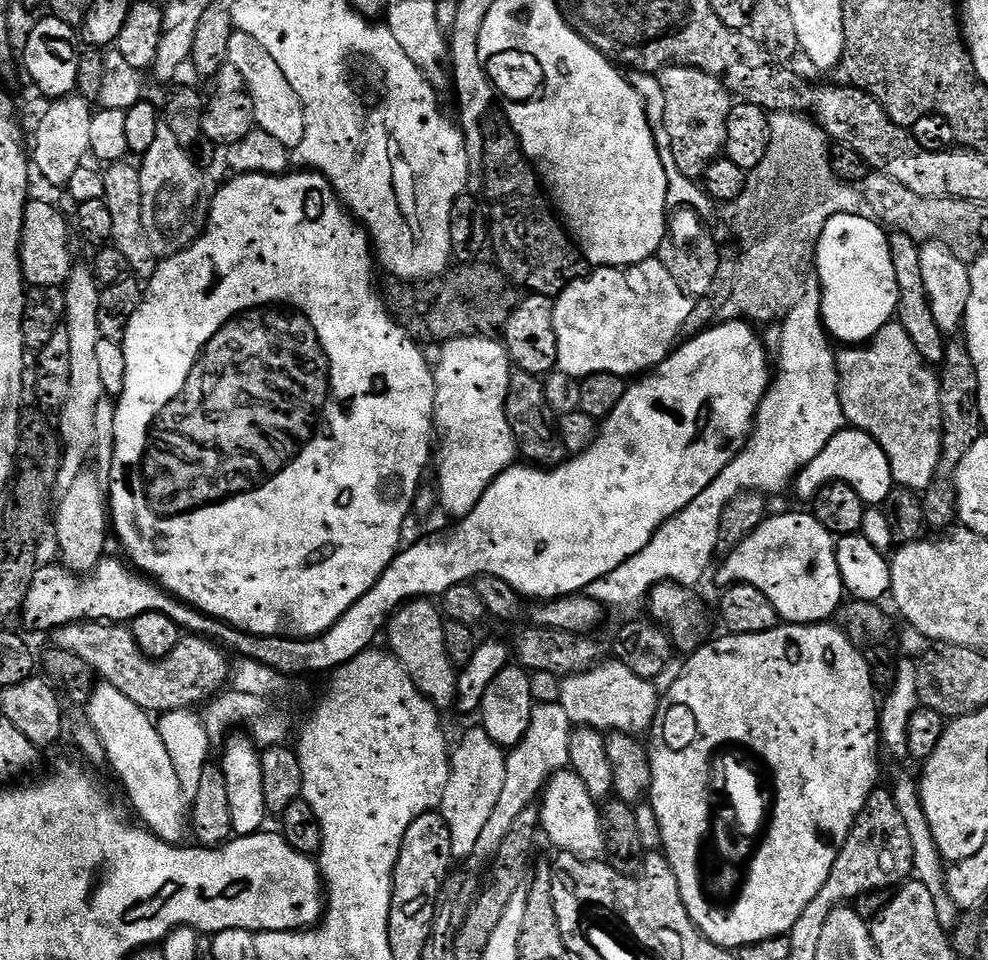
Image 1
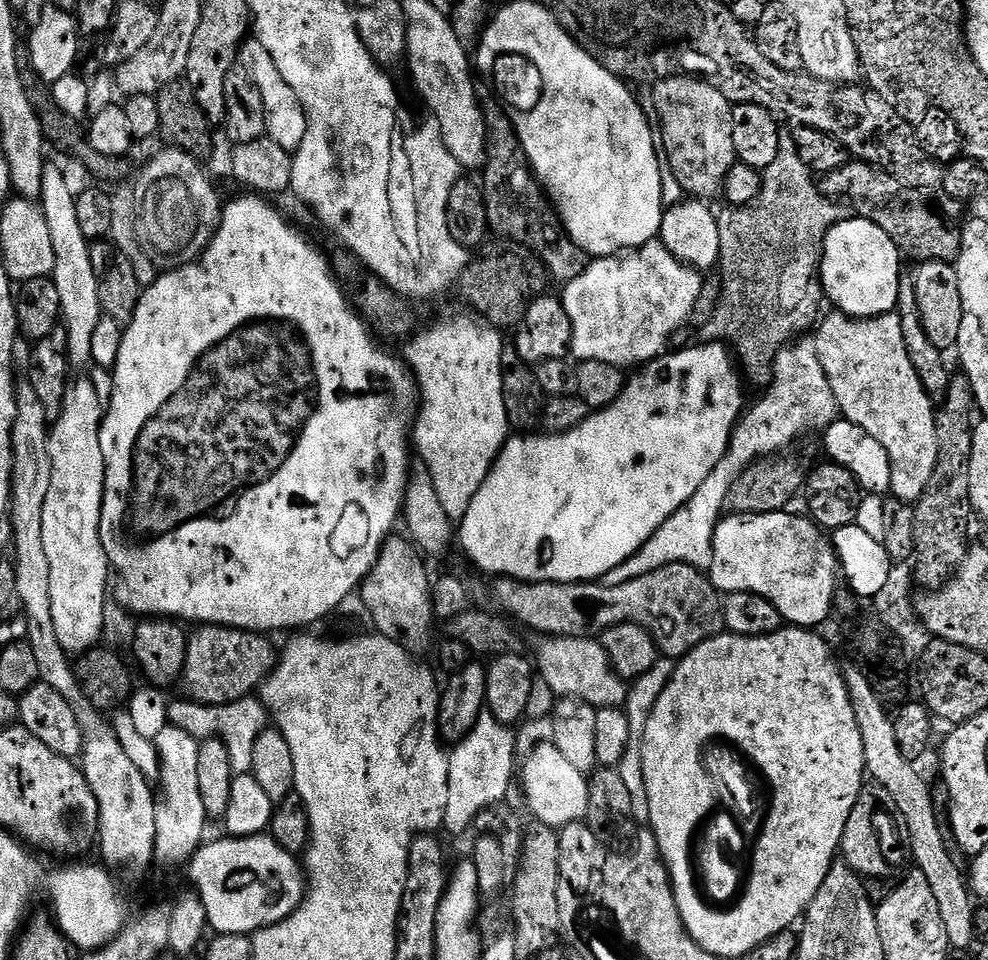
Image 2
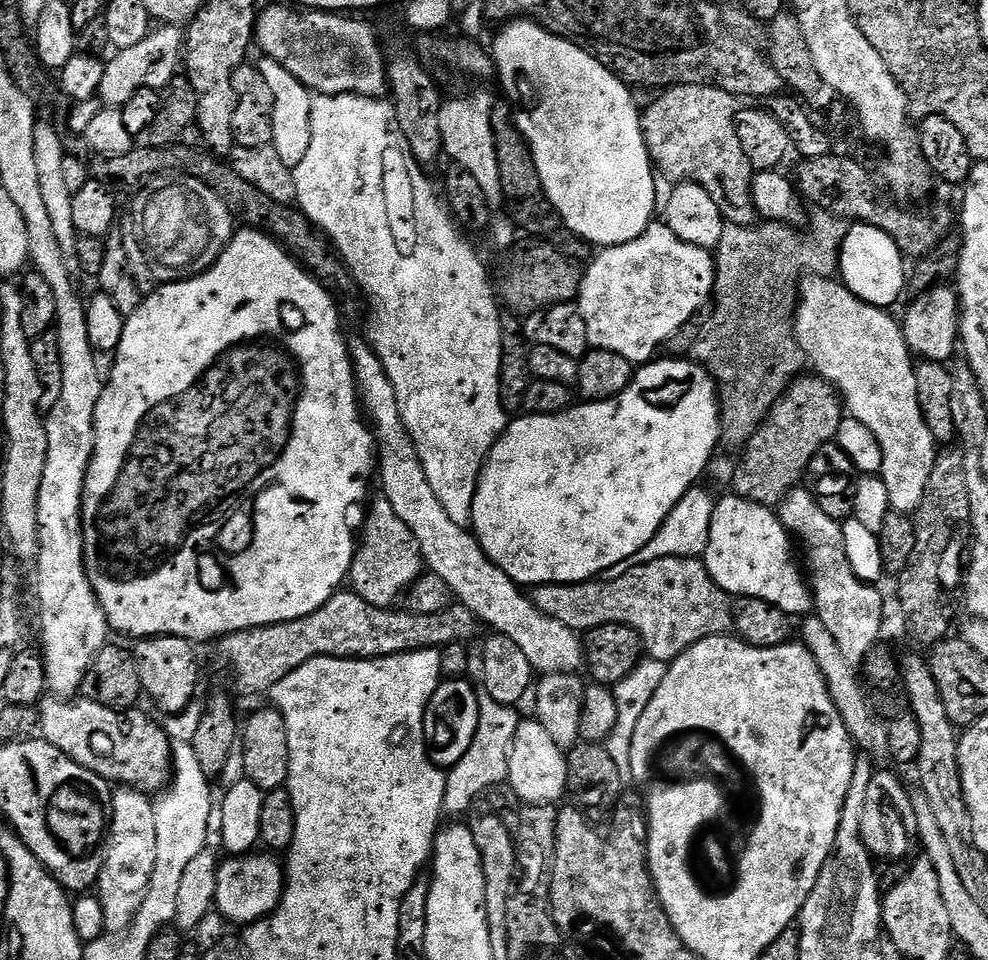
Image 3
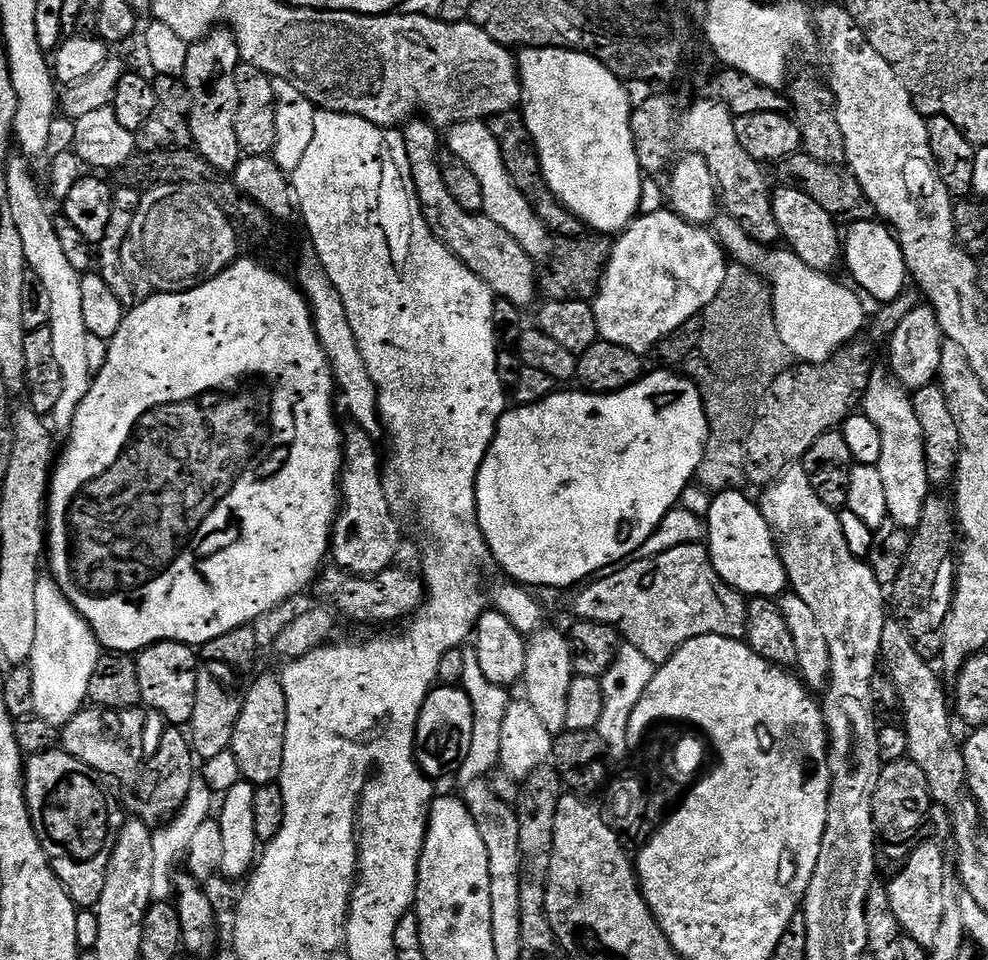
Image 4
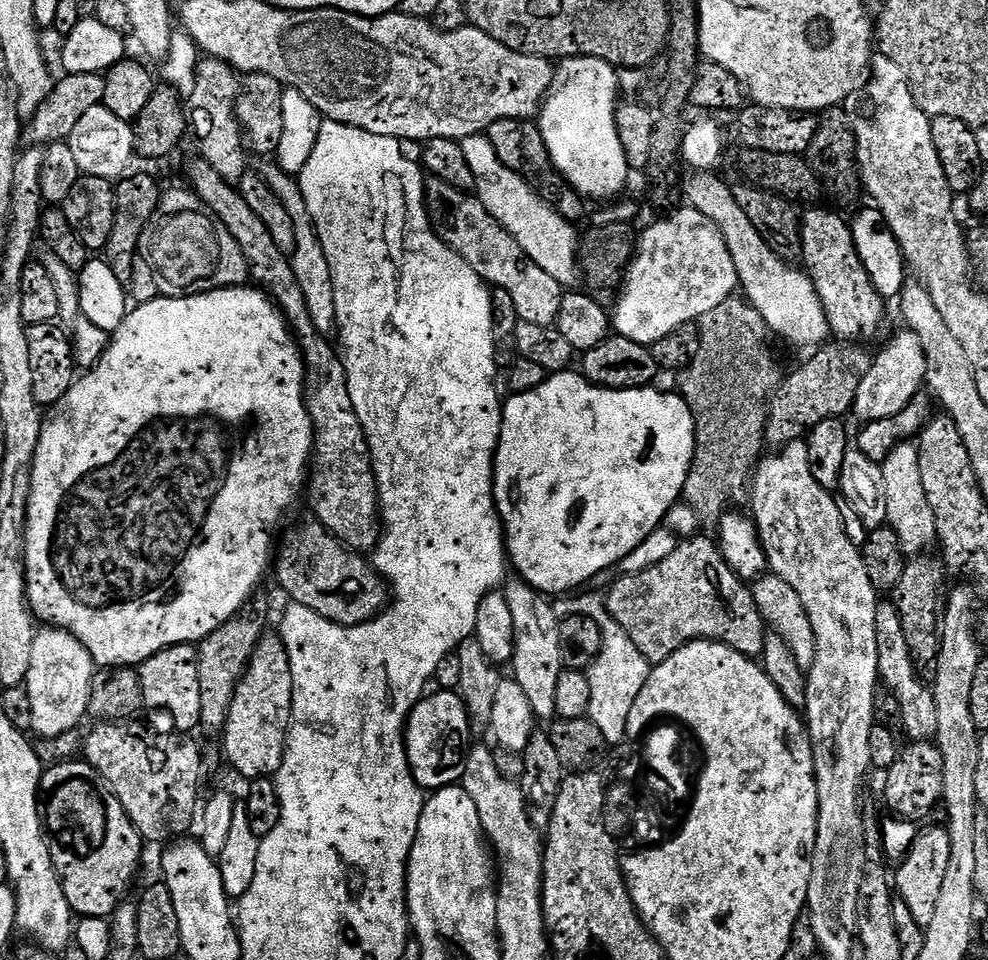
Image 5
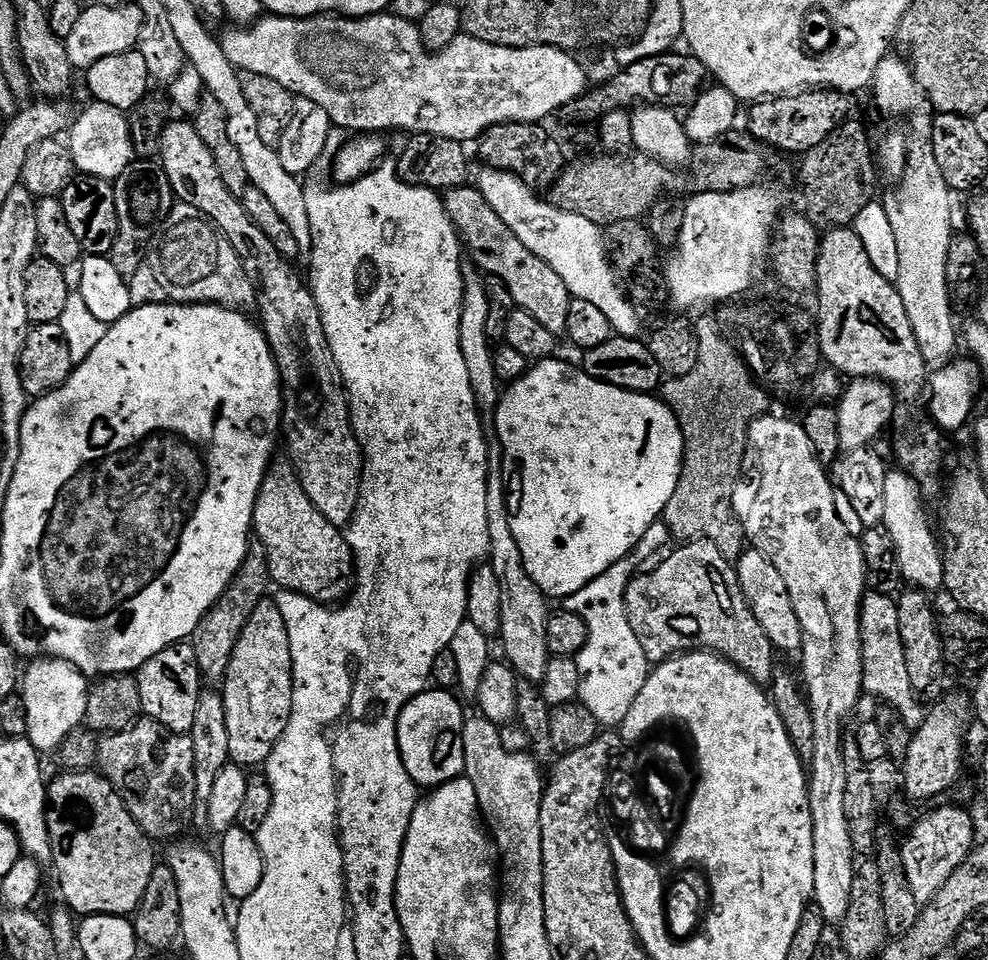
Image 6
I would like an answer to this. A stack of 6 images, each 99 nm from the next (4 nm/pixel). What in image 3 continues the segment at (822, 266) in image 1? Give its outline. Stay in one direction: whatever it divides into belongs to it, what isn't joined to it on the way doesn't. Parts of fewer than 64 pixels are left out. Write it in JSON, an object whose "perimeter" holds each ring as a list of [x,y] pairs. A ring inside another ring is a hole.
{"perimeter":[[[853,223],[849,227],[844,245],[840,248],[839,279],[852,293],[876,308],[891,309],[892,303],[906,288],[906,257],[898,250],[896,243],[882,230],[869,224]]]}

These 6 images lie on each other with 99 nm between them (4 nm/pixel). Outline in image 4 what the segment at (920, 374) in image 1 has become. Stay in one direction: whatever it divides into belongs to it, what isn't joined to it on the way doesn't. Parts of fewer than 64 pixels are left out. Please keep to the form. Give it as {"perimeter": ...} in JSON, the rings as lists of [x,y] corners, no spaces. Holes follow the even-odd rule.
{"perimeter":[[[727,214],[716,216],[714,235],[735,263],[766,278],[772,289],[772,309],[778,322],[778,334],[782,334],[786,350],[790,350],[797,361],[824,364],[863,333],[860,332],[864,328],[863,302],[846,285],[831,280],[833,277],[829,273],[806,266],[806,262],[790,250],[779,252],[779,247],[760,244]],[[876,378],[868,385],[862,401],[862,412],[880,432],[882,450],[878,467],[882,474],[882,486],[886,486],[886,506],[891,523],[899,528],[914,530],[920,524],[924,503],[930,495],[926,446],[909,389],[895,378],[887,379]]]}

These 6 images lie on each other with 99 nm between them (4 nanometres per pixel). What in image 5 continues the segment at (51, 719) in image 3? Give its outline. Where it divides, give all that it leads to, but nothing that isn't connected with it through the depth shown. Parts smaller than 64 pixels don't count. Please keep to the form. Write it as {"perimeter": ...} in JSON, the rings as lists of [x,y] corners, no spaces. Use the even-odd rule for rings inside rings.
{"perimeter":[[[100,722],[92,733],[84,736],[83,759],[107,782],[112,793],[122,802],[132,824],[140,831],[149,845],[167,845],[169,842],[184,838],[193,831],[194,821],[198,816],[196,799],[200,796],[200,772],[202,773],[202,748],[196,745],[191,735],[156,736],[151,740],[144,732],[128,728],[124,722]]]}

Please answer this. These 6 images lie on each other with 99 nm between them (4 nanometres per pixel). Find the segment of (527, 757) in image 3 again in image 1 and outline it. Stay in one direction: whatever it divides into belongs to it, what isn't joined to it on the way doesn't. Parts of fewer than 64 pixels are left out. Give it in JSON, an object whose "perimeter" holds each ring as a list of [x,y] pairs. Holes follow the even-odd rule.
{"perimeter":[[[563,770],[548,781],[542,793],[539,810],[543,835],[548,835],[549,842],[556,850],[572,852],[586,860],[594,860],[605,855],[606,841],[601,809],[598,807],[598,801],[590,794],[590,790],[582,786],[582,778],[578,778],[575,772]]]}

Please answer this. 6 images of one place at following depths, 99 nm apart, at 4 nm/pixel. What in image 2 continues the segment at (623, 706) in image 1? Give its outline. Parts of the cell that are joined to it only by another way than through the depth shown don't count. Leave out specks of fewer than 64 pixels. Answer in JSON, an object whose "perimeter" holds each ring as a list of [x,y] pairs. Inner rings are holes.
{"perimeter":[[[549,636],[536,648],[534,664],[539,679],[550,686],[558,698],[569,696],[591,704],[593,708],[618,708],[628,699],[629,685],[612,669],[599,639],[582,636]]]}

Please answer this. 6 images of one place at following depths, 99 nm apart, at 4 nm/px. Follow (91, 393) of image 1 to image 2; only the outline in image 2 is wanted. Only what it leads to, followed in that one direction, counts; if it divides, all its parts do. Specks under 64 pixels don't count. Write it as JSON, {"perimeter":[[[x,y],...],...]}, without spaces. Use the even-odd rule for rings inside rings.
{"perimeter":[[[45,167],[42,174],[42,190],[38,197],[40,209],[46,214],[46,224],[50,226],[50,238],[54,245],[54,270],[51,280],[58,286],[58,298],[62,298],[62,327],[68,331],[68,359],[73,365],[92,364],[90,345],[94,339],[94,329],[101,318],[100,277],[94,274],[94,265],[90,263],[90,241],[82,234],[82,225],[78,222],[76,197],[70,194],[65,185],[59,167]]]}

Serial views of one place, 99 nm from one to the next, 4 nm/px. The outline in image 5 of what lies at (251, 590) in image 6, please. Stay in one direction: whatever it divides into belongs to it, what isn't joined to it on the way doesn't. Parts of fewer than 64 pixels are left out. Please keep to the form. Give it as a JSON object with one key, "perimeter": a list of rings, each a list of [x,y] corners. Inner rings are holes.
{"perimeter":[[[261,594],[253,595],[218,630],[198,644],[198,686],[202,686],[202,714],[200,728],[203,731],[219,733],[230,714],[230,704],[234,702],[236,688],[258,642],[269,631],[268,600]]]}

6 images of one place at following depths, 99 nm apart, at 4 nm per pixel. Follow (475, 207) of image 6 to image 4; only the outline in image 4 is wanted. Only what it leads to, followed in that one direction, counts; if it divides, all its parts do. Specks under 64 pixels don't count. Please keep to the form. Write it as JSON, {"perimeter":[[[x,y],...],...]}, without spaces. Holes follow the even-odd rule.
{"perimeter":[[[413,118],[403,125],[402,135],[406,142],[406,158],[410,162],[410,174],[414,178],[414,190],[418,194],[420,204],[424,208],[424,217],[428,219],[428,224],[432,227],[434,235],[477,278],[483,280],[499,299],[509,300],[518,310],[524,310],[524,308],[530,307],[532,303],[535,305],[537,303],[536,296],[538,297],[537,261],[533,257],[528,256],[526,250],[522,250],[522,246],[518,246],[518,242],[514,242],[514,238],[510,238],[510,234],[506,234],[506,230],[502,230],[502,226],[498,226],[498,222],[494,222],[489,216],[479,212],[471,212],[462,206],[458,206],[454,194],[450,194],[450,190],[446,190],[446,182],[442,178],[442,170],[440,169],[440,161],[438,159],[438,149],[442,144],[442,136],[436,125],[430,123],[426,118]]]}

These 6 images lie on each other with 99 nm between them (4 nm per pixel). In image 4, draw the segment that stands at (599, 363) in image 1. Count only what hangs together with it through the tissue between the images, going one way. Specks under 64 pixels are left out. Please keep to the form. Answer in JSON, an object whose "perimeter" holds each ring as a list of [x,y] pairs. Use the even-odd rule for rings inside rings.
{"perimeter":[[[671,210],[637,215],[636,219],[615,237],[612,245],[612,257],[608,260],[604,276],[600,279],[600,287],[591,301],[591,306],[598,322],[598,330],[600,331],[599,339],[610,342],[614,346],[626,346],[626,350],[634,350],[641,354],[647,353],[647,348],[648,351],[655,349],[656,343],[662,338],[666,338],[666,334],[678,330],[678,326],[682,326],[682,322],[686,322],[695,316],[700,316],[705,306],[710,302],[714,302],[718,290],[722,290],[722,282],[728,276],[728,265],[729,261],[726,259],[724,249],[720,246],[720,241],[716,239],[715,235],[707,227],[683,220]]]}

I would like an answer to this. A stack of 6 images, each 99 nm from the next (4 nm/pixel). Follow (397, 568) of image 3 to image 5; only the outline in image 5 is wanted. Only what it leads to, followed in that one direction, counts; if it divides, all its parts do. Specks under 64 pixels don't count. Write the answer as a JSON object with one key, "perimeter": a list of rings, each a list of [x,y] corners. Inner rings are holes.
{"perimeter":[[[199,158],[189,162],[186,184],[198,198],[202,198],[202,202],[206,202],[206,206],[210,206],[210,210],[214,210],[226,230],[234,234],[234,242],[238,242],[248,263],[251,279],[268,293],[276,307],[284,313],[284,319],[288,321],[288,327],[300,346],[306,385],[304,401],[308,403],[314,433],[314,455],[310,465],[310,479],[306,484],[308,504],[316,515],[313,517],[347,548],[361,554],[371,553],[380,543],[382,535],[380,499],[366,434],[362,430],[362,422],[358,422],[358,414],[354,414],[354,402],[350,402],[343,359],[337,349],[336,352],[332,349],[328,341],[331,339],[319,332],[314,322],[310,322],[310,309],[306,307],[306,297],[302,294],[302,286],[298,286],[298,278],[294,278],[294,266],[289,253],[278,250],[270,230],[266,230],[262,218],[250,210],[239,187],[227,184],[218,170],[210,166],[210,162]]]}

